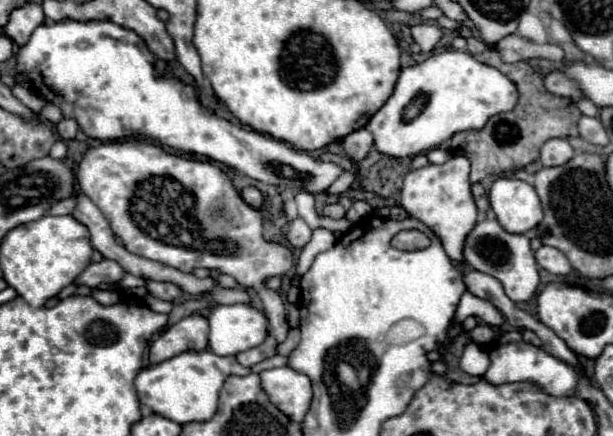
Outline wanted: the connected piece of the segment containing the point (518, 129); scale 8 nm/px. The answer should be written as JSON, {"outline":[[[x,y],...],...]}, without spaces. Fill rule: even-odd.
{"outline":[[[488,48],[484,54],[480,54],[480,60],[488,66],[494,66],[506,74],[520,92],[520,102],[510,114],[498,114],[494,116],[482,130],[470,130],[462,134],[452,136],[452,154],[462,154],[470,158],[472,172],[470,182],[480,182],[486,176],[492,174],[504,174],[512,170],[522,170],[530,162],[538,160],[540,148],[550,138],[570,138],[578,136],[578,118],[582,116],[580,110],[572,100],[566,100],[562,96],[550,94],[544,88],[544,78],[534,70],[528,62],[516,62],[506,64],[502,62],[496,48]]]}

